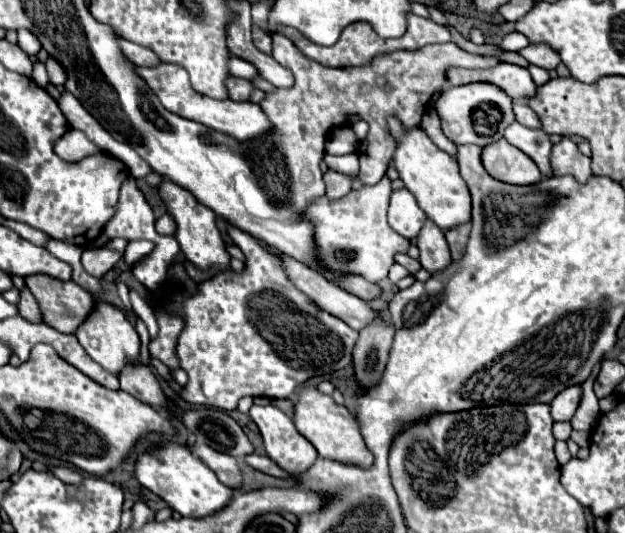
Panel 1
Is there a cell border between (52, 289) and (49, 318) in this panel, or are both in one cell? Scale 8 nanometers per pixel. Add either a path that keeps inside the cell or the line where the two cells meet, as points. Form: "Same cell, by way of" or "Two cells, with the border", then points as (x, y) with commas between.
Same cell, by way of (52, 304)

